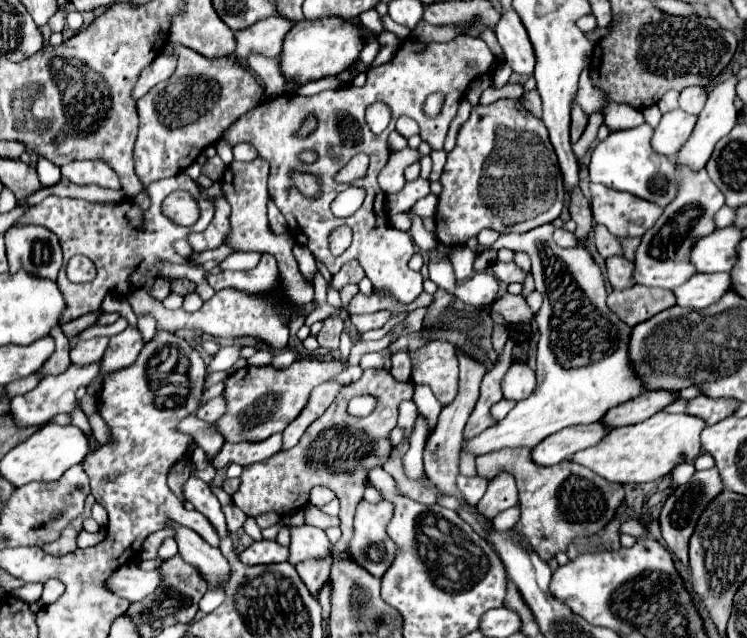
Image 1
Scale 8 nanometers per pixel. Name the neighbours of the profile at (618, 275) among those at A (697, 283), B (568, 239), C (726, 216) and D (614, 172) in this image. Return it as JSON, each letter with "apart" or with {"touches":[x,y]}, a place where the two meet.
{"A":"apart","B":"apart","C":"apart","D":"apart"}

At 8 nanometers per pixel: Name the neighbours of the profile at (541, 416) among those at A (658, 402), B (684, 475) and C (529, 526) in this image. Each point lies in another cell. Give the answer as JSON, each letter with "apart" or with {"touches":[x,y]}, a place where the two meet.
{"A":{"touches":[621,403]},"B":"apart","C":{"touches":[502,449]}}

